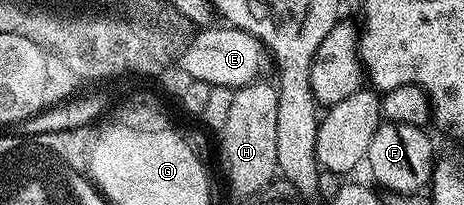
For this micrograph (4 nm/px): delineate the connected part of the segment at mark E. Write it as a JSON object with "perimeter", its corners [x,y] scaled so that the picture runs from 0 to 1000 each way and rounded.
{"perimeter":[[[474,122],[450,132],[409,185],[405,220],[392,239],[377,293],[394,361],[407,366],[409,390],[427,385],[457,424],[494,424],[509,434],[530,424],[534,405],[556,400],[563,366],[584,327],[580,244],[547,171],[517,151],[511,132]]]}

